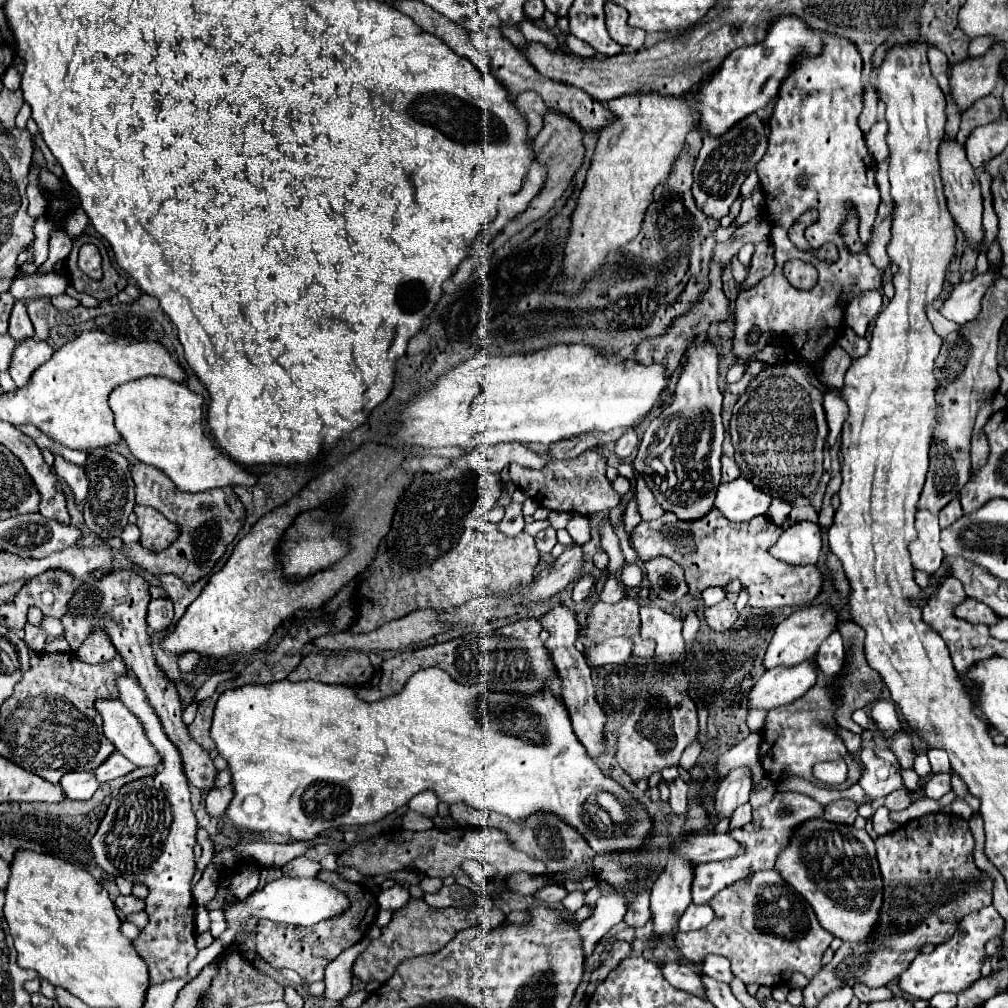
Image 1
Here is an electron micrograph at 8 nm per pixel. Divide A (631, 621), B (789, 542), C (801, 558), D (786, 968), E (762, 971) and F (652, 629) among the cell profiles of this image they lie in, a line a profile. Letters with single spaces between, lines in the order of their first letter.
A
B C
D E
F

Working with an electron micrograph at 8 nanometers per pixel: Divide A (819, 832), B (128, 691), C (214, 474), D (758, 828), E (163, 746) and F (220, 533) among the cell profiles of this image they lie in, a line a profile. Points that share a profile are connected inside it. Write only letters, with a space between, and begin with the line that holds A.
A
B E
C
D
F

